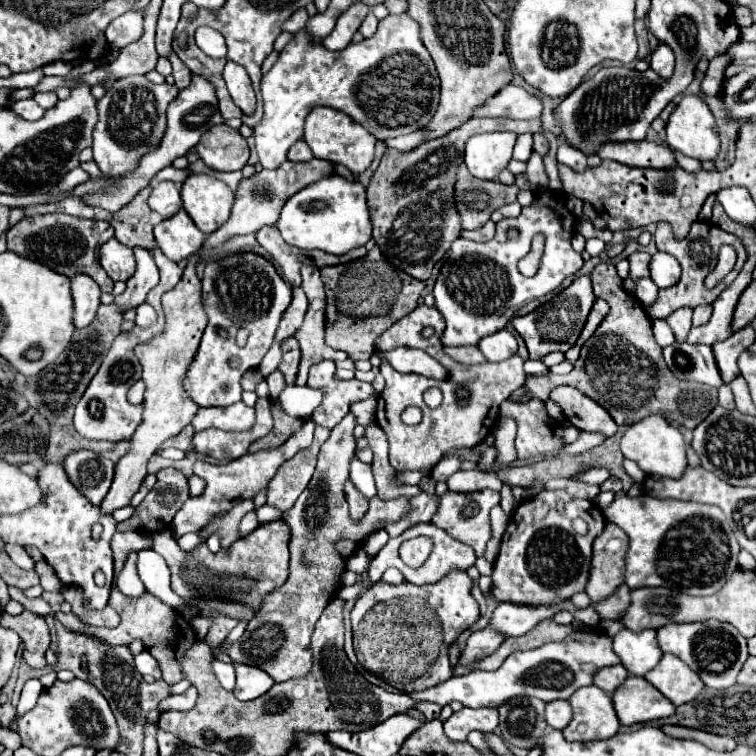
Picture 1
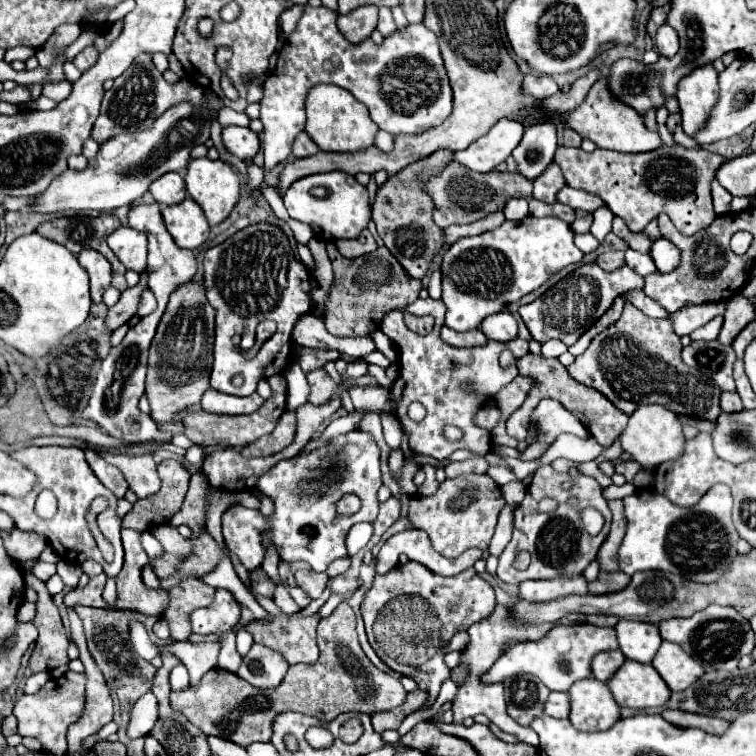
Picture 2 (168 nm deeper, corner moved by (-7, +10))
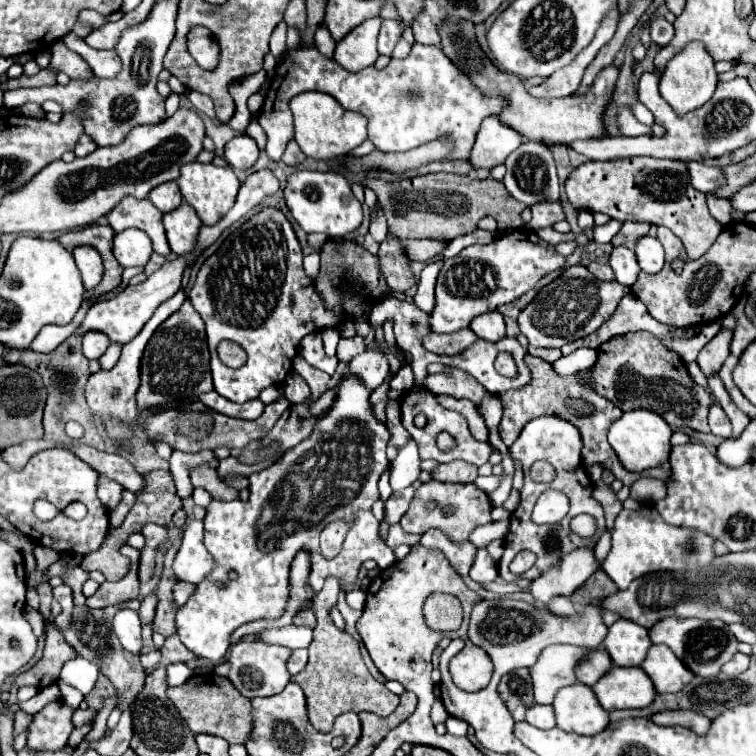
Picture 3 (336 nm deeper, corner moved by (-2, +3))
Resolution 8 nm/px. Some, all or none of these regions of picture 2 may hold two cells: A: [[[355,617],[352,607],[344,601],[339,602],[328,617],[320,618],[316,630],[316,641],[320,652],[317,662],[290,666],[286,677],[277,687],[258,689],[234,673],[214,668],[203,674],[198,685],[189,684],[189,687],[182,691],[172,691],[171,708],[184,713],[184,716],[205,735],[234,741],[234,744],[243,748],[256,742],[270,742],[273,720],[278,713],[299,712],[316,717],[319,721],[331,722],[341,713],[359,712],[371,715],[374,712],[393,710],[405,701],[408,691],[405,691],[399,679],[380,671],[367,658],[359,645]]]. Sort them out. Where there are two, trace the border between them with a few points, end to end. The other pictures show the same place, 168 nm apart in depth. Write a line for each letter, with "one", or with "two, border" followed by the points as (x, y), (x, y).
A: one

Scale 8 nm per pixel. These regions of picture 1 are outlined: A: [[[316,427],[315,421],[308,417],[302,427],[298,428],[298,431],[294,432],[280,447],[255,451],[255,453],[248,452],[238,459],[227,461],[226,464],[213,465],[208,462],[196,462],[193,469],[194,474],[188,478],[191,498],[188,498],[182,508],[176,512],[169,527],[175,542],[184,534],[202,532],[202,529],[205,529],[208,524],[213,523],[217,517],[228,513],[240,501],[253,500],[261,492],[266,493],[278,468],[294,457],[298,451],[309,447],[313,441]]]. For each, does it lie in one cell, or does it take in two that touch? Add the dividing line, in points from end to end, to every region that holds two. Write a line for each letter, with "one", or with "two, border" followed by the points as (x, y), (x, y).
A: two, border (194, 474), (197, 474), (205, 484), (200, 494), (191, 497)

